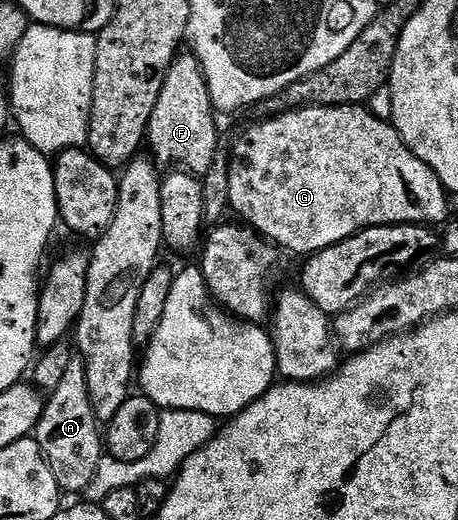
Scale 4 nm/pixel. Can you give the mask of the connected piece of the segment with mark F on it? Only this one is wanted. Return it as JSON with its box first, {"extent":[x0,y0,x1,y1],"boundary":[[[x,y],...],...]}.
{"extent":[147,52,219,176],"boundary":[[[192,52],[178,53],[167,72],[167,80],[163,80],[163,92],[159,92],[159,100],[155,100],[155,112],[151,112],[147,135],[148,153],[158,167],[174,166],[204,176],[219,152],[216,117],[218,115],[213,108],[200,60]]]}

